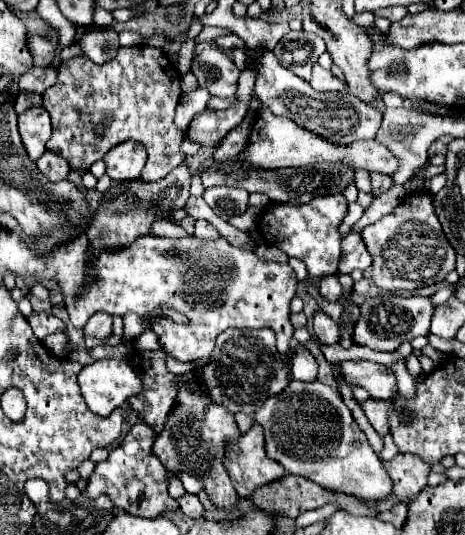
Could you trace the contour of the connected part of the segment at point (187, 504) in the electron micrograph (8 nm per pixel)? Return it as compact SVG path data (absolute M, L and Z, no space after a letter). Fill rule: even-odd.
M184 494L182 498L178 498L178 504L180 504L180 510L182 510L188 518L202 518L202 516L204 516L204 506L200 504L198 496Z

